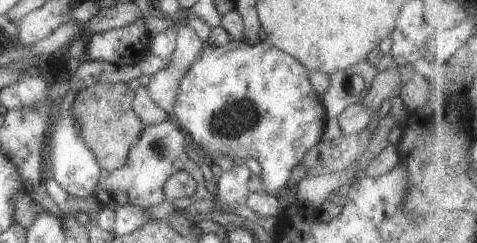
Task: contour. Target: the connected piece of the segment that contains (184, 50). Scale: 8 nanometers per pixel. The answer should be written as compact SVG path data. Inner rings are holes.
M188 24L180 26L173 51L169 54L170 60L159 71L151 74L149 82L146 82L147 95L170 118L180 79L190 68L201 45L202 41Z

